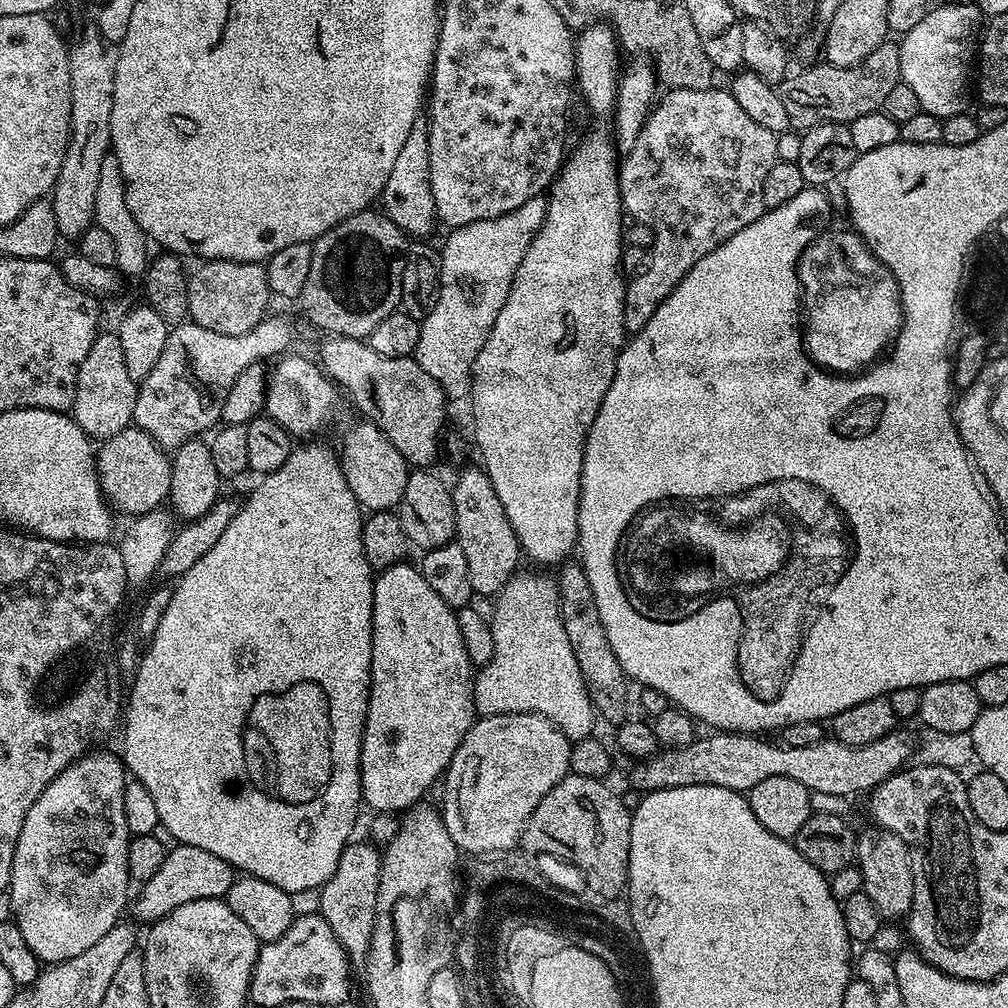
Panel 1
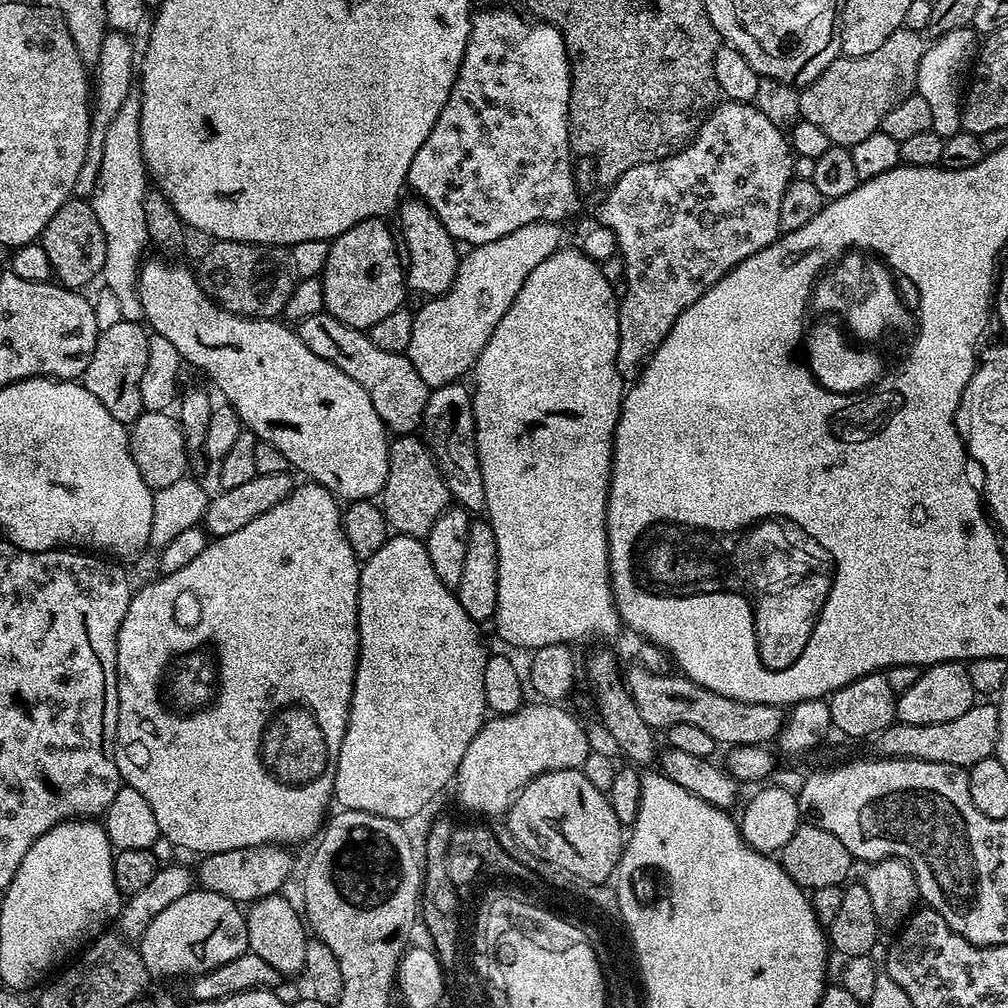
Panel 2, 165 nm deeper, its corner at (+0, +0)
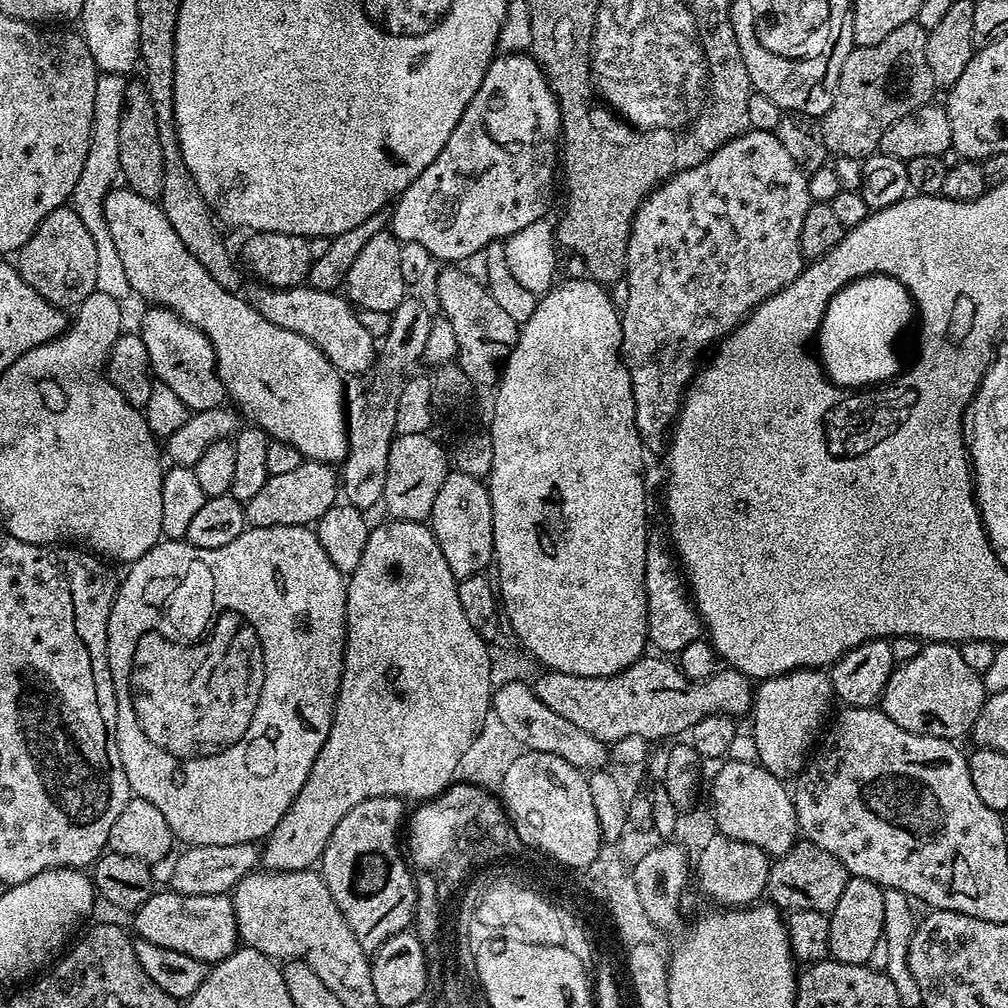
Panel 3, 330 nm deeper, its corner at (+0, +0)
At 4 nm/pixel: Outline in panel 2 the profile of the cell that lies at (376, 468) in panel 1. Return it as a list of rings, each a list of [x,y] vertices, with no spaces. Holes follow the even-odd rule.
[[[148,258],[141,263],[140,281],[136,284],[136,288],[140,291],[140,301],[142,302],[142,310],[144,311],[144,320],[147,327],[155,335],[165,336],[178,350],[181,361],[185,365],[193,364],[196,368],[204,368],[205,374],[216,383],[217,390],[224,395],[221,397],[231,404],[234,411],[238,414],[241,425],[247,431],[253,432],[257,440],[265,440],[270,442],[270,446],[275,446],[286,457],[289,465],[293,469],[297,468],[304,475],[304,478],[307,478],[313,484],[322,485],[325,490],[344,502],[372,500],[379,497],[383,493],[386,474],[388,473],[390,433],[384,427],[382,418],[378,418],[378,410],[374,410],[374,402],[370,402],[370,394],[366,394],[366,390],[362,390],[362,386],[358,386],[358,382],[354,382],[354,378],[342,374],[342,370],[338,370],[338,366],[326,362],[326,358],[318,358],[318,354],[314,354],[314,350],[310,350],[310,346],[306,346],[306,342],[302,342],[302,338],[297,336],[287,323],[284,323],[285,325],[279,324],[281,321],[276,318],[271,320],[253,320],[250,316],[236,316],[232,312],[227,312],[226,309],[218,307],[205,294],[197,273],[193,269],[191,272],[190,269],[183,268],[180,264],[167,264],[167,259],[158,259],[162,260],[151,260],[151,258]]]

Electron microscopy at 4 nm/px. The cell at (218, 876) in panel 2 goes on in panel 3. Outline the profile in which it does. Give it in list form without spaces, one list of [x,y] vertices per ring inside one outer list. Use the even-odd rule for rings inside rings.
[[[385,519],[385,524],[380,524],[371,529],[366,542],[366,550],[362,550],[362,562],[358,562],[358,570],[354,570],[346,580],[348,585],[348,597],[346,598],[346,622],[348,623],[348,640],[344,644],[344,669],[342,670],[342,678],[340,679],[340,689],[336,695],[336,709],[332,715],[332,725],[330,726],[330,734],[328,741],[322,746],[322,750],[318,754],[318,758],[312,767],[310,778],[306,778],[306,786],[302,786],[302,790],[298,790],[298,798],[290,806],[290,810],[286,810],[286,814],[282,818],[282,822],[278,822],[278,826],[274,826],[274,830],[262,844],[262,864],[265,869],[273,872],[302,871],[311,869],[313,865],[323,856],[326,846],[330,842],[330,834],[334,834],[334,826],[338,826],[338,822],[342,822],[342,818],[346,818],[346,814],[350,814],[350,810],[354,810],[354,806],[358,806],[358,802],[366,802],[370,798],[382,798],[383,796],[399,796],[405,801],[423,802],[437,797],[443,792],[449,784],[455,781],[454,769],[457,763],[461,761],[462,754],[469,750],[470,744],[474,742],[475,736],[478,735],[480,724],[486,718],[492,706],[492,693],[494,687],[490,680],[490,654],[488,653],[489,645],[478,634],[478,630],[474,630],[474,626],[470,626],[469,620],[466,619],[466,613],[462,611],[462,602],[458,602],[458,581],[454,574],[450,574],[450,565],[446,563],[446,557],[442,555],[442,550],[438,550],[438,542],[434,538],[431,527],[427,523],[419,520],[394,520]]]

